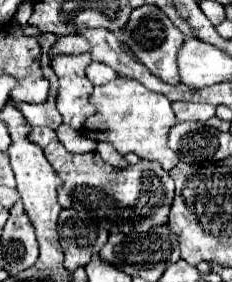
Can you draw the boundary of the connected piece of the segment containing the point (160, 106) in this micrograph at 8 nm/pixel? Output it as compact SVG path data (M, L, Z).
M117 78L105 86L95 86L91 94L91 104L97 108L97 114L91 116L83 128L83 134L93 140L105 140L115 146L119 154L135 152L139 158L157 160L169 172L177 162L177 154L167 146L169 128L177 122L171 110L171 102L157 92L147 90L141 82L133 78Z

